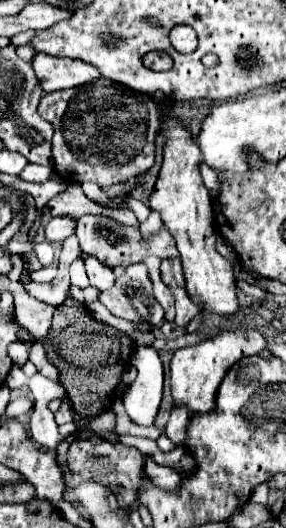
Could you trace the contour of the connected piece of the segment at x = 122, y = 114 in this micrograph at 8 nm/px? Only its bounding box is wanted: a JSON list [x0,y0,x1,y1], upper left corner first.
[38,77,164,187]

